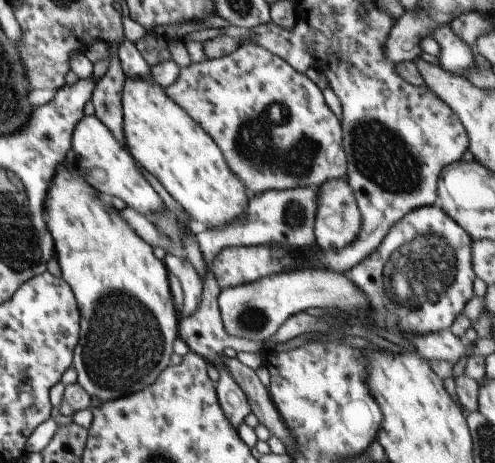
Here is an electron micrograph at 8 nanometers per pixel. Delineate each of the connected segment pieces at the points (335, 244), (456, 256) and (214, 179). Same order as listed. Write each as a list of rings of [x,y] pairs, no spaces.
[[[346,179],[326,181],[318,188],[320,190],[315,212],[315,221],[312,224],[315,244],[322,251],[339,251],[352,244],[362,228],[362,215],[359,211],[354,191]]]
[[[438,204],[423,206],[406,213],[394,226],[390,227],[381,245],[362,260],[362,262],[359,262],[347,272],[348,278],[366,294],[367,305],[371,306],[371,312],[366,317],[358,317],[356,314],[354,316],[363,320],[364,326],[402,344],[405,344],[405,341],[402,339],[405,338],[403,337],[404,333],[410,333],[411,337],[421,337],[426,333],[437,333],[444,329],[451,329],[454,319],[463,312],[466,303],[474,296],[474,287],[472,284],[474,284],[474,279],[477,276],[471,265],[473,257],[472,243],[473,239],[470,238],[470,235],[451,216],[448,216],[448,213],[440,208]]]
[[[151,76],[150,77],[126,77],[123,89],[121,92],[122,106],[123,106],[123,131],[124,131],[124,140],[125,146],[129,153],[133,156],[137,163],[140,163],[139,166],[142,166],[144,170],[148,170],[164,188],[168,191],[168,194],[176,200],[176,202],[182,206],[183,210],[189,214],[188,218],[202,222],[206,224],[208,229],[213,229],[214,227],[222,226],[226,222],[232,222],[234,218],[238,218],[242,214],[242,210],[246,208],[248,204],[248,194],[242,186],[242,182],[234,176],[234,173],[230,170],[230,167],[226,164],[225,158],[221,153],[220,148],[218,148],[217,142],[214,142],[213,138],[210,138],[210,135],[203,129],[200,128],[200,125],[184,110],[177,102],[174,102],[168,94],[166,94],[165,88],[160,86]]]

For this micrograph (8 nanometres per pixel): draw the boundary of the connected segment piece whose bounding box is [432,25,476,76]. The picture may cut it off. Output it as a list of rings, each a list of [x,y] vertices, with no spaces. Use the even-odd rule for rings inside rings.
[[[450,25],[438,27],[432,37],[440,45],[441,54],[438,59],[443,69],[463,76],[466,69],[476,65],[472,55],[473,47],[454,36]]]

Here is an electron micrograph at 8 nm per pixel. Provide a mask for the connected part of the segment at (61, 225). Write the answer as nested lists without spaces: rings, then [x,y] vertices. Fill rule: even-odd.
[[[66,160],[62,161],[57,166],[55,175],[47,190],[47,195],[44,201],[44,211],[46,212],[46,221],[48,230],[53,238],[55,258],[58,261],[61,277],[72,288],[76,302],[78,302],[78,310],[80,311],[80,340],[74,349],[73,367],[77,372],[77,383],[92,396],[97,396],[102,402],[111,401],[117,398],[125,397],[126,395],[134,394],[139,390],[150,386],[158,375],[171,363],[172,342],[176,339],[177,328],[179,325],[180,315],[175,309],[175,304],[170,293],[170,284],[168,283],[168,271],[164,266],[163,261],[159,261],[152,251],[153,248],[134,232],[134,229],[121,217],[121,214],[109,202],[109,199],[103,197],[83,175],[83,172],[78,169],[76,163],[74,166],[68,165]]]

